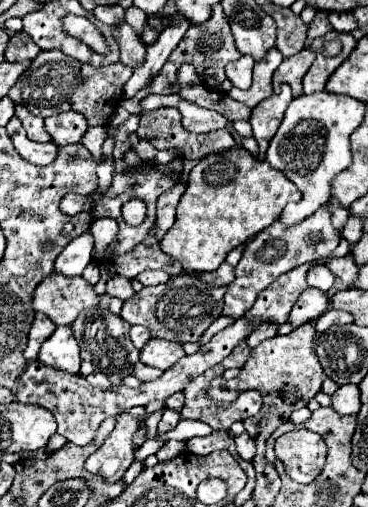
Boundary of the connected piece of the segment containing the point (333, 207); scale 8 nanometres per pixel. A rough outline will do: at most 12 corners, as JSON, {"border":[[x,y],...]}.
{"border":[[327,203],[331,223],[335,229],[343,229],[347,223],[347,209],[339,203]]}

